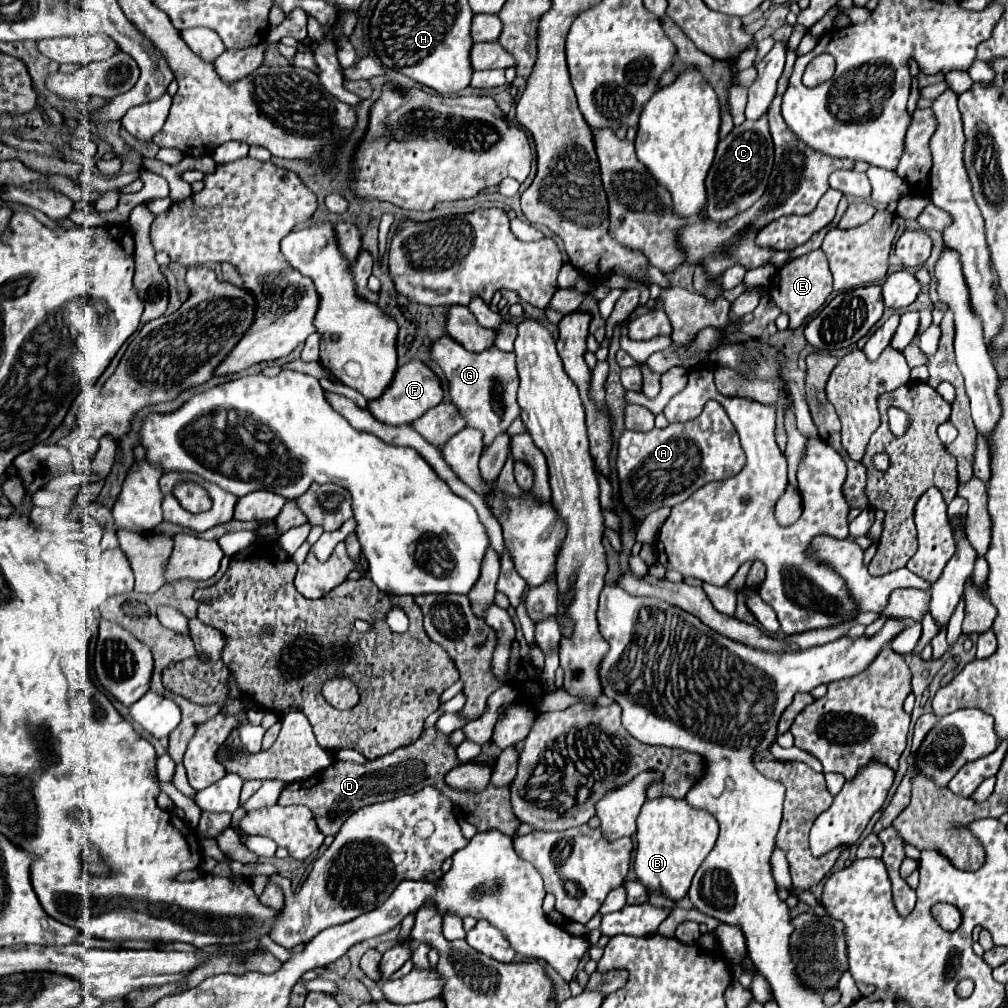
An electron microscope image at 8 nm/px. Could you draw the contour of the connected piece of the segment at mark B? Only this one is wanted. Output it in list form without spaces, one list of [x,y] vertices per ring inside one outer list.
[[[659,797],[645,801],[637,817],[637,855],[635,873],[649,891],[661,891],[677,901],[687,895],[691,879],[703,859],[713,849],[719,835],[717,819],[703,809],[691,809],[685,799]]]

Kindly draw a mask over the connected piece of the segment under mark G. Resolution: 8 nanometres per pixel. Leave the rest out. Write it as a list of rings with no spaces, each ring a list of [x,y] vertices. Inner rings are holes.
[[[441,337],[433,349],[433,359],[439,363],[439,367],[443,369],[443,373],[447,375],[447,381],[449,381],[449,393],[451,393],[451,399],[453,403],[459,407],[461,415],[467,419],[467,425],[469,427],[475,427],[475,429],[481,429],[485,433],[485,445],[489,445],[499,433],[507,431],[509,423],[519,417],[521,413],[521,407],[517,405],[517,369],[515,369],[515,353],[505,353],[505,351],[499,351],[497,347],[491,347],[483,353],[469,353],[463,345],[459,345],[457,341],[453,341],[451,337]],[[493,381],[499,381],[503,385],[503,417],[499,417],[495,411],[493,411]]]

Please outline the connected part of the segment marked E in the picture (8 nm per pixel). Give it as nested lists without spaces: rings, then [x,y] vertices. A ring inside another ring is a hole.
[[[817,249],[779,269],[771,281],[769,297],[777,303],[781,313],[789,315],[789,329],[799,329],[805,323],[805,319],[813,315],[827,301],[831,291],[833,291],[833,279],[827,257],[821,249]]]

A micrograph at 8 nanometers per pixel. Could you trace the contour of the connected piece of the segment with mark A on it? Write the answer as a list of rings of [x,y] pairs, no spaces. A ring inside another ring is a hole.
[[[709,401],[703,413],[693,421],[675,423],[667,429],[653,429],[647,433],[625,431],[621,435],[617,455],[621,501],[641,523],[651,511],[683,503],[709,481],[737,475],[743,465],[745,453],[739,445],[739,435],[733,423],[717,401]]]

